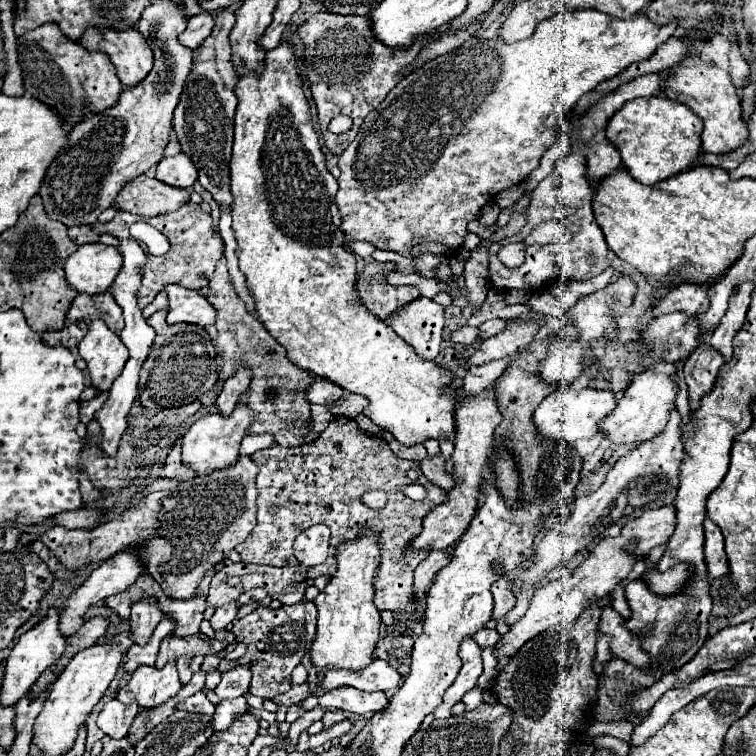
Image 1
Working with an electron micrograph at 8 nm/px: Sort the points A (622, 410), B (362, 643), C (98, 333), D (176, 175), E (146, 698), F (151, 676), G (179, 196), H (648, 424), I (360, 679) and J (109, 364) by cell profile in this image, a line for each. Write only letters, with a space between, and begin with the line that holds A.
A H
B
C J
D
E F
G
I

